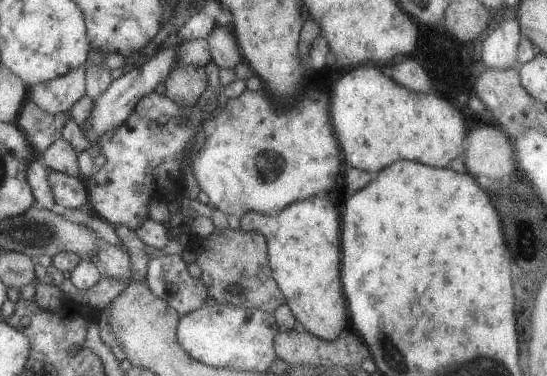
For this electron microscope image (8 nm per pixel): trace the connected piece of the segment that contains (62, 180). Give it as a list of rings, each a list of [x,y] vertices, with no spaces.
[[[48,169],[48,180],[59,208],[84,209],[89,205],[86,188],[78,177]]]

